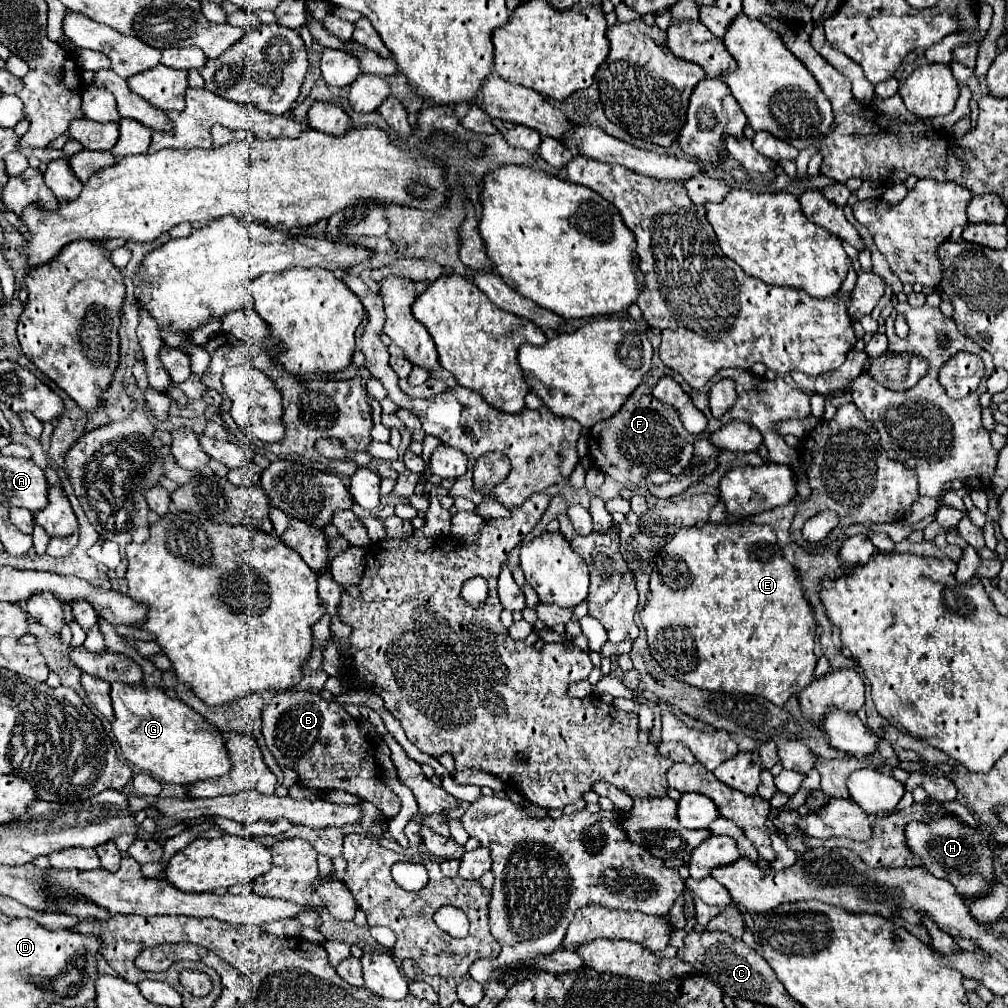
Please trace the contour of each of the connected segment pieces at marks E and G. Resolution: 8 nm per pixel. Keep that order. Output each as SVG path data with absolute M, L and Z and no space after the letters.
M732 523L684 527L668 541L650 575L650 597L640 611L648 647L660 667L674 679L706 691L754 693L784 705L814 679L816 621L804 599L794 567L782 559L776 535L768 525Z
M114 683L110 695L114 707L112 733L122 755L154 779L190 785L222 777L230 771L230 759L220 731L182 701L168 697L162 689L148 689L144 683Z

